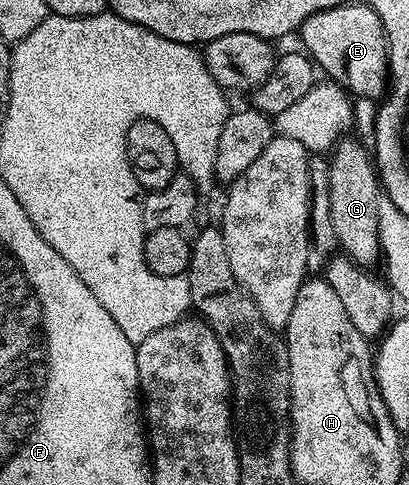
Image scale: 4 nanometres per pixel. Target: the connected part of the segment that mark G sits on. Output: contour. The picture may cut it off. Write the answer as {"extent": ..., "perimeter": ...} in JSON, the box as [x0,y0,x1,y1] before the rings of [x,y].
{"extent":[329,139,383,267],"perimeter":[[[342,139],[333,146],[329,161],[329,194],[331,195],[331,223],[335,227],[337,244],[346,256],[359,265],[373,267],[382,260],[379,239],[379,203],[383,199],[381,182],[377,176],[370,150],[357,141]]]}

